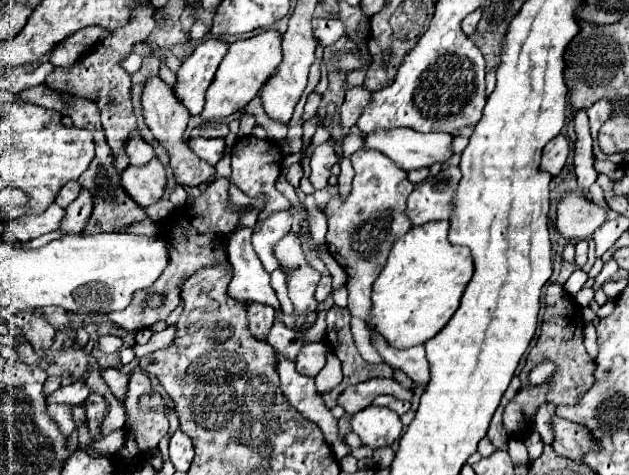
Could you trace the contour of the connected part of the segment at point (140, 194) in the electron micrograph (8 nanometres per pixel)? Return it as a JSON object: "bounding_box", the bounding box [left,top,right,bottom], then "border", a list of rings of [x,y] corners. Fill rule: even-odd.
{"bounding_box":[120,158,166,206],"border":[[[156,158],[144,168],[128,166],[122,172],[120,184],[124,190],[140,204],[140,206],[150,206],[162,200],[164,190],[166,190],[166,168],[164,164]]]}

